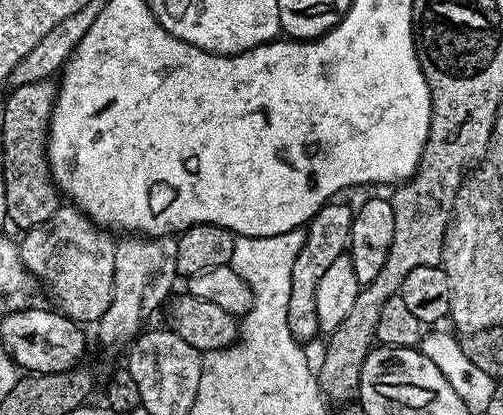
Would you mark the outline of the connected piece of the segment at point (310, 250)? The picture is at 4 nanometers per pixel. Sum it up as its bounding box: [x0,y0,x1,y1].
[289,202,355,342]

